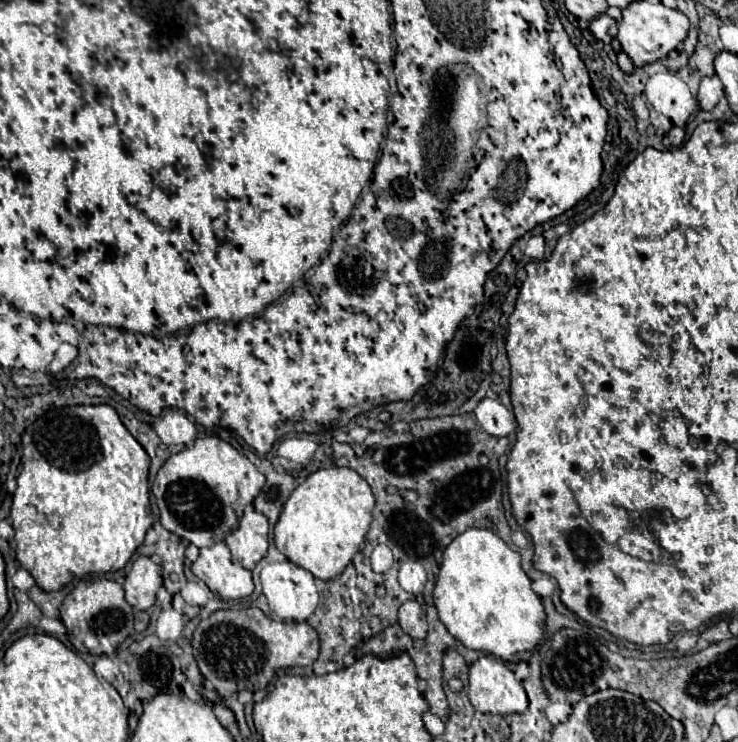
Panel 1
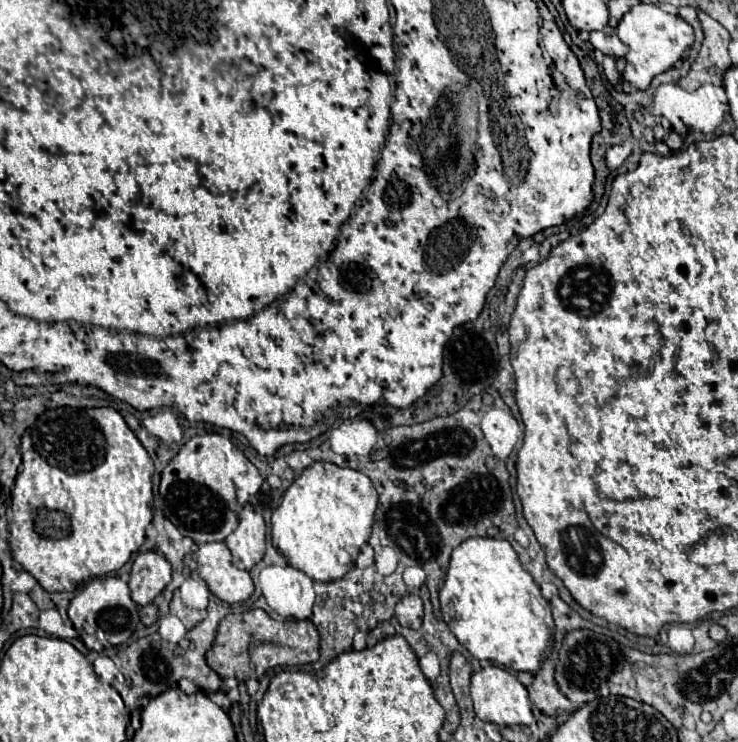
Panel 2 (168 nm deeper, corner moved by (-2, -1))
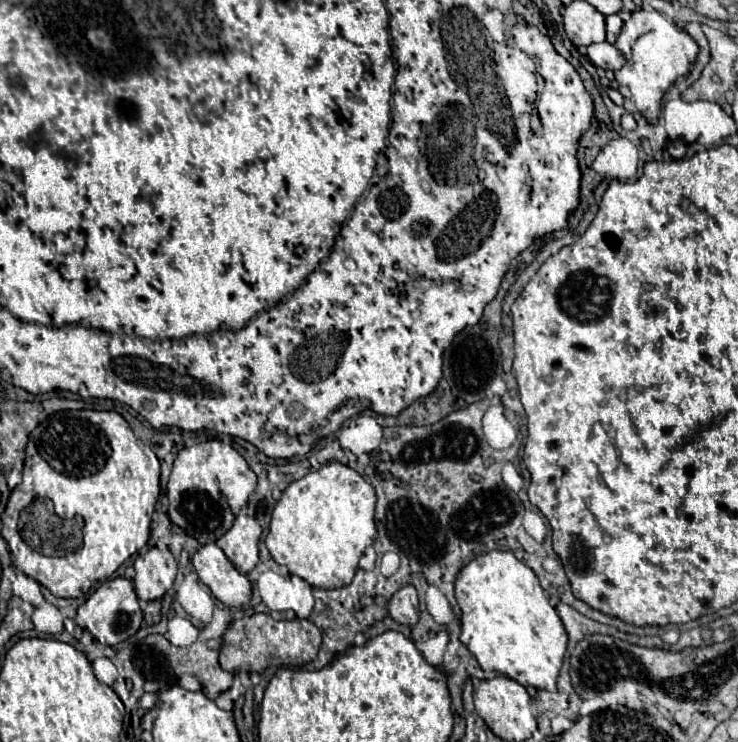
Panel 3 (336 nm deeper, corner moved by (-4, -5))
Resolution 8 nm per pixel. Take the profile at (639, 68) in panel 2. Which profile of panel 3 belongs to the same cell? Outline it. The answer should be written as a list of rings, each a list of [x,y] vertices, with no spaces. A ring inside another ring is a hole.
[[[637,9],[631,13],[631,17],[625,21],[617,43],[615,43],[627,57],[627,63],[615,71],[615,81],[619,83],[619,93],[627,99],[631,99],[637,107],[637,111],[649,121],[655,123],[661,111],[661,97],[669,89],[669,85],[681,77],[687,75],[691,69],[691,63],[695,61],[699,47],[685,33],[685,29],[679,29],[673,21],[665,19],[657,11],[645,11]]]

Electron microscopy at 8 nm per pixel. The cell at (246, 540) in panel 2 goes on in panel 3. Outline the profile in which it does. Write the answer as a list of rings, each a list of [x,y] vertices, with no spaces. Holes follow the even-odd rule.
[[[237,515],[233,527],[217,541],[217,545],[241,573],[249,573],[259,563],[259,539],[261,525],[255,517]]]

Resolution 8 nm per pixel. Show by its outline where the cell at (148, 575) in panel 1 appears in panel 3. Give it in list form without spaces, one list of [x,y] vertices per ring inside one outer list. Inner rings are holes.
[[[153,547],[147,553],[135,559],[135,593],[143,601],[161,599],[175,581],[177,561],[169,553],[169,549]]]

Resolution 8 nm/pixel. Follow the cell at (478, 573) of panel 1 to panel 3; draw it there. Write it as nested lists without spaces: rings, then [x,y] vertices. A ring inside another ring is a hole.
[[[489,551],[489,553],[477,555],[473,561],[469,561],[469,565],[465,565],[461,569],[461,573],[457,573],[455,599],[457,599],[457,605],[461,609],[461,635],[459,635],[459,639],[477,657],[477,661],[479,661],[479,665],[481,665],[483,671],[499,671],[499,673],[515,679],[523,687],[531,685],[535,689],[555,691],[555,681],[557,681],[557,675],[559,675],[559,669],[561,669],[561,663],[563,663],[563,657],[565,657],[565,649],[567,649],[567,633],[565,633],[565,627],[563,627],[563,623],[561,623],[555,607],[551,607],[551,603],[549,603],[549,595],[541,589],[537,575],[525,563],[521,563],[511,551]]]

